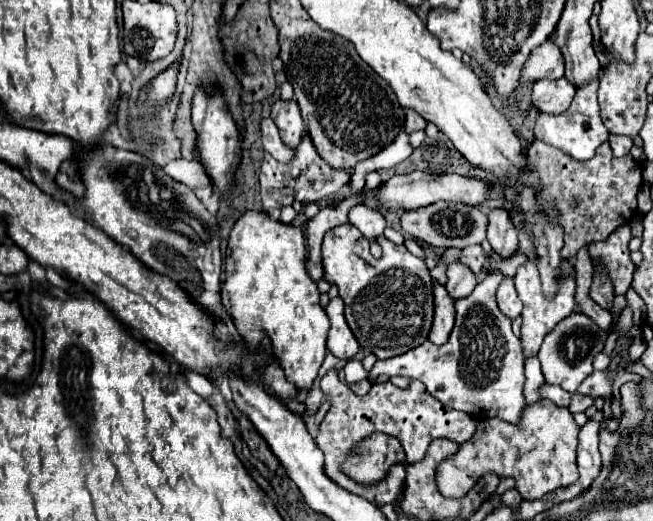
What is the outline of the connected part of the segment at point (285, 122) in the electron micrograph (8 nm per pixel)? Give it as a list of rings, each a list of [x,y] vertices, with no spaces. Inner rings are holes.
[[[277,99],[271,107],[271,119],[275,121],[275,125],[279,129],[281,141],[289,149],[297,149],[297,145],[301,143],[301,135],[305,131],[305,123],[301,119],[301,111],[299,111],[297,103]]]

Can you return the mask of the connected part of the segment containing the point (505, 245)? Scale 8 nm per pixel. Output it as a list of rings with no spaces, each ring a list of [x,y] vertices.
[[[495,209],[489,213],[487,241],[491,243],[493,253],[503,259],[517,255],[517,229],[505,209]]]

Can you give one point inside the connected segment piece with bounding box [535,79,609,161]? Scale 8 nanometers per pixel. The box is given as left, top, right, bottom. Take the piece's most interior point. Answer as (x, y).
(579, 131)

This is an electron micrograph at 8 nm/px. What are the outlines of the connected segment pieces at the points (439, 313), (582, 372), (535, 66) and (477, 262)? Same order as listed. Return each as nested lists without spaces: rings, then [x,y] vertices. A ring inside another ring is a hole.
[[[435,285],[435,317],[433,331],[429,331],[429,341],[433,345],[443,345],[453,329],[455,321],[455,301],[449,299],[443,285]]]
[[[571,313],[565,317],[545,339],[539,349],[539,361],[545,375],[545,381],[549,385],[559,385],[569,393],[575,393],[577,387],[583,383],[583,379],[593,373],[593,357],[603,351],[605,347],[605,333],[585,315]]]
[[[547,39],[543,45],[533,49],[533,55],[525,63],[521,83],[539,81],[539,79],[561,79],[565,73],[565,61],[553,39]]]
[[[471,245],[471,247],[461,249],[457,261],[463,263],[463,265],[467,265],[475,275],[479,275],[481,269],[483,269],[483,265],[485,265],[485,253],[483,253],[481,245]]]

